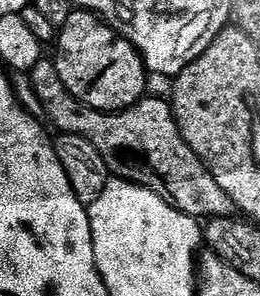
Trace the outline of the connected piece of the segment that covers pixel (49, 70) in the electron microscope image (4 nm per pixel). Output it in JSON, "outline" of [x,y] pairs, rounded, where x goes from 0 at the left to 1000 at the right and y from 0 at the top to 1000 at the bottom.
{"outline":[[[192,193],[158,196],[108,243],[108,264],[123,274],[138,328],[154,328],[154,355],[169,355],[177,402],[208,412],[227,429],[219,439],[242,456],[288,456],[323,463],[323,476],[354,476],[385,530],[400,530],[427,595],[488,605],[496,618],[535,618],[542,632],[596,645],[646,693],[777,747],[904,723],[908,703],[892,666],[877,666],[877,652],[862,652],[862,639],[831,625],[831,598],[815,598],[815,584],[769,527],[708,476],[685,416],[669,402],[665,358],[642,338],[635,348],[623,334],[550,328],[512,361],[488,361],[477,375],[373,375],[331,361],[304,334],[277,328],[277,314],[262,314],[246,274],[231,274],[204,196]]]}

